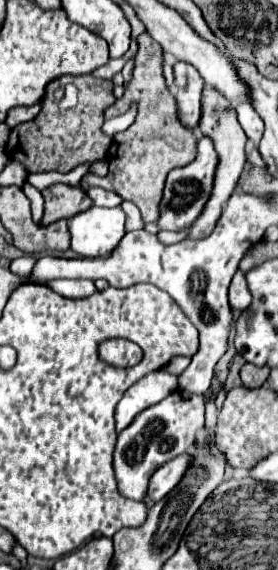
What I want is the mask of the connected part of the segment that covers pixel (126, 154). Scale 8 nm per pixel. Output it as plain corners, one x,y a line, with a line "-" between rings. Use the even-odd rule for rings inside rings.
143,33
137,39
137,43
139,43
139,49
135,55
135,67
129,83
125,83
125,93
111,107
105,109
104,119
108,120
127,113
131,109
131,103
137,103
137,117
133,125
117,133
113,138
109,155
107,155
109,173
105,177
87,173
83,183
103,187
105,191
113,191
121,197
122,191
127,191
127,201
139,207
143,223
151,223
157,219
157,203
161,201
161,191
163,191
167,173
175,167
187,165
193,159
193,155
197,153
195,145
199,135
193,135
193,131
185,131
185,127
181,127
177,119
175,99
169,93
161,73
161,61
163,61
161,45
157,45
149,37
149,33

